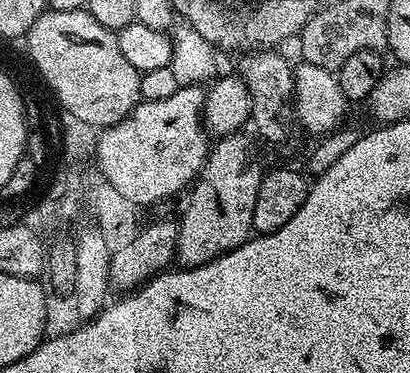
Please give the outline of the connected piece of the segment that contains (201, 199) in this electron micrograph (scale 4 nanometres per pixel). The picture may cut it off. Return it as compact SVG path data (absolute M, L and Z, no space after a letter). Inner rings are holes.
M243 133L224 135L216 143L219 144L208 150L207 162L203 164L197 182L190 188L191 200L183 216L177 219L179 236L175 238L174 258L183 262L180 264L187 269L199 267L213 261L224 251L240 247L253 231L251 214L264 172L250 167L251 143Z

